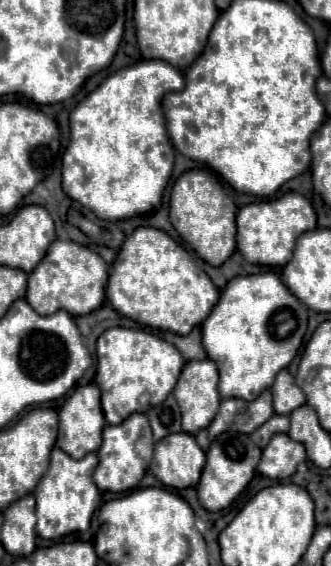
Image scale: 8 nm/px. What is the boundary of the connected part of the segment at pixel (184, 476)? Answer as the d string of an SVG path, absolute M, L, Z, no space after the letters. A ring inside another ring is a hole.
M180 432L168 434L154 448L150 472L168 488L184 490L198 484L200 472L206 464L204 450L196 444L194 436Z

